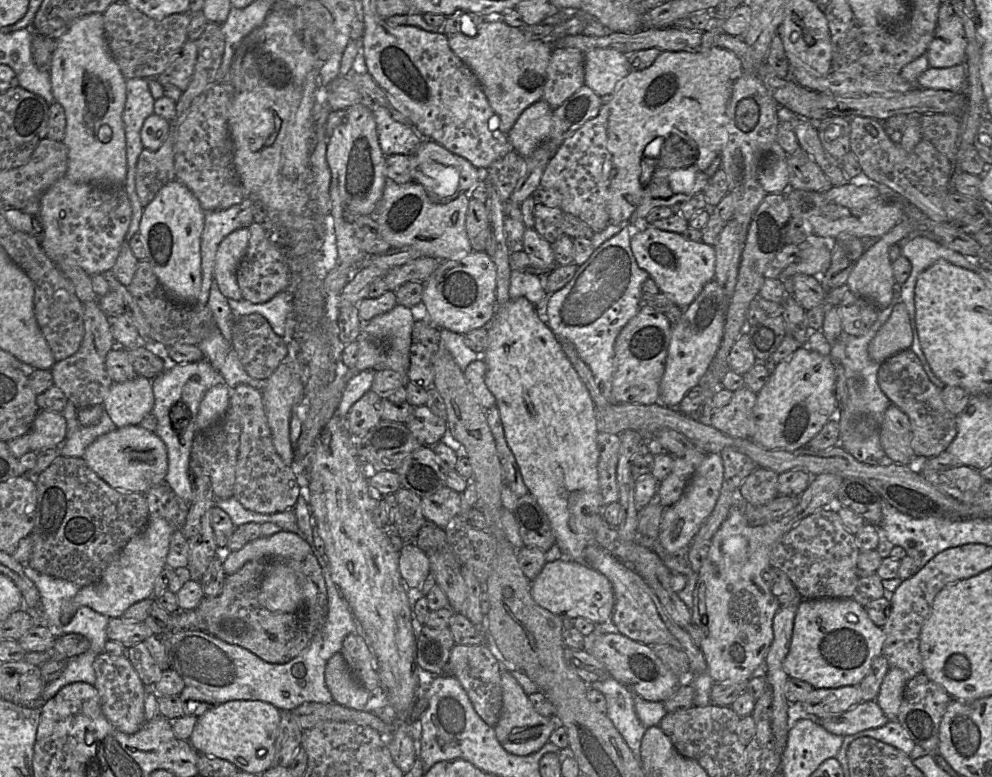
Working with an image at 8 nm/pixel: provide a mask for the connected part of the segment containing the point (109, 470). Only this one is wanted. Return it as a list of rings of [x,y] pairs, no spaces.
[[[127,425],[99,436],[91,443],[83,456],[88,466],[111,487],[122,492],[145,494],[150,488],[165,482],[168,470],[167,449],[161,438],[139,425]]]

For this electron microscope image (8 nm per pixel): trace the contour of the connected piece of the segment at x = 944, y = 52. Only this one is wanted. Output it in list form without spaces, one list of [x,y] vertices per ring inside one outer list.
[[[954,14],[947,21],[937,25],[926,52],[929,66],[947,68],[963,64],[966,59],[967,44],[962,21]]]

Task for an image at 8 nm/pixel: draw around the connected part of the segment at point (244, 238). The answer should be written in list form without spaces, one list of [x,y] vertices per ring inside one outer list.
[[[238,228],[220,243],[215,261],[214,278],[227,299],[243,299],[237,282],[237,269],[249,245],[249,228]]]

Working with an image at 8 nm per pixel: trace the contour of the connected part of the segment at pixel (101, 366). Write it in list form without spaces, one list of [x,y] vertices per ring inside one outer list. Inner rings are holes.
[[[97,301],[84,303],[85,334],[78,351],[72,356],[56,361],[50,369],[54,385],[60,388],[77,409],[103,404],[114,383],[106,370],[106,356],[116,345],[111,330],[111,320],[100,309]]]

